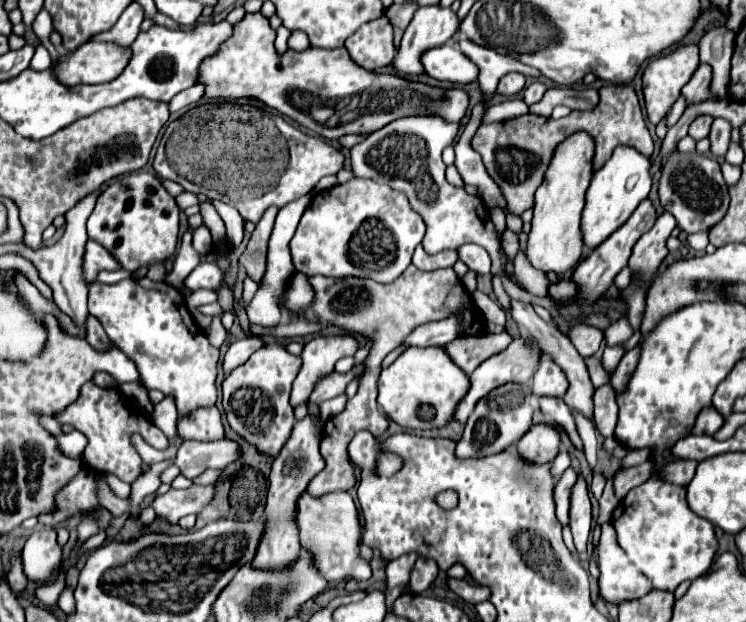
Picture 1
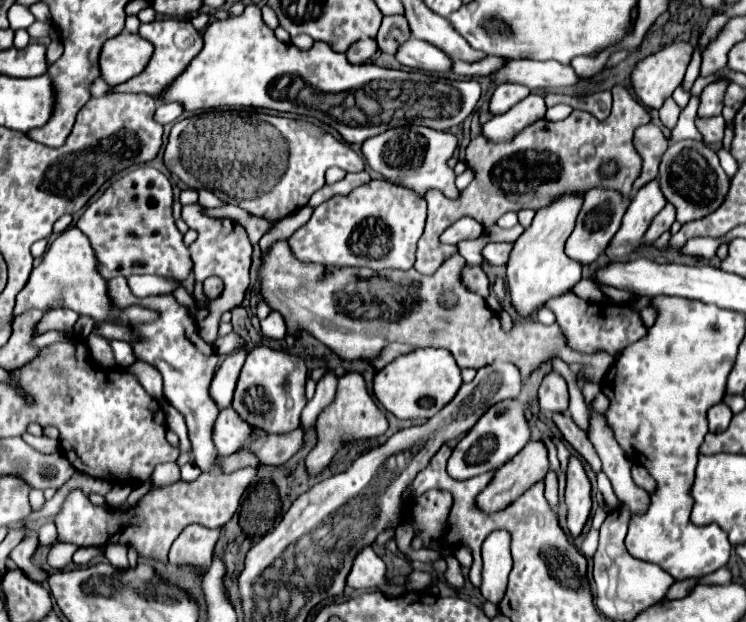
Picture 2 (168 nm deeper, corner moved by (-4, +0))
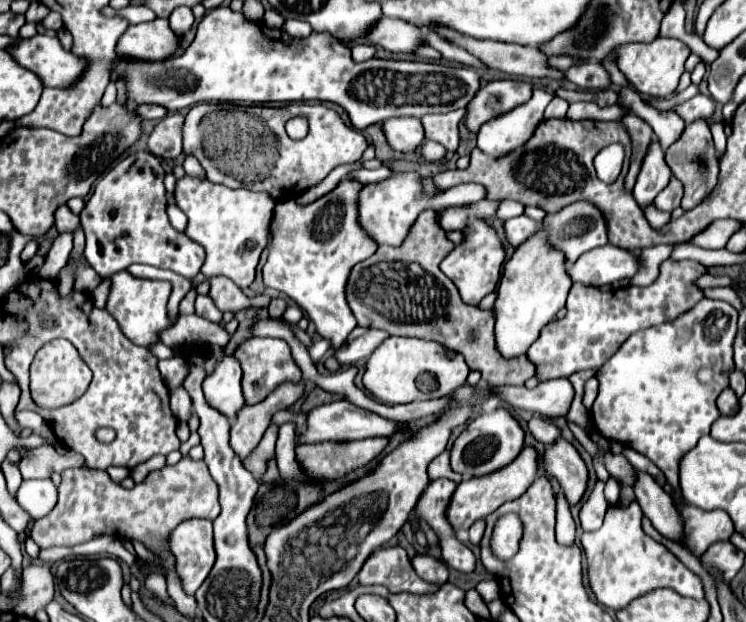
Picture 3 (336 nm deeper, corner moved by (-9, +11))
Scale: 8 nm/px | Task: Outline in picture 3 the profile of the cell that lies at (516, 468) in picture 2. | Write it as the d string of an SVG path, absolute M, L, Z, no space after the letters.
M525 447L517 461L509 463L509 467L499 469L499 473L491 473L489 477L479 477L479 479L467 479L461 481L447 505L445 517L451 525L451 529L455 533L463 533L469 531L469 527L477 521L477 519L485 519L487 515L491 515L497 507L501 507L505 501L513 501L517 497L521 497L527 487L535 481L537 477L537 453L533 447Z

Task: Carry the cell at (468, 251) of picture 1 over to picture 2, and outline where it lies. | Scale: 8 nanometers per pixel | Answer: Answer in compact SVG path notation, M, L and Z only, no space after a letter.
M490 242L482 250L482 258L490 266L504 266L508 262L510 250L512 250L512 244L506 244L506 242Z

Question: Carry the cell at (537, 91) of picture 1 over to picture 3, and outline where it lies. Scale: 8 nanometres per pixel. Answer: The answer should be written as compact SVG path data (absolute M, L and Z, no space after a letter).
M535 89L533 97L517 109L487 121L477 133L477 147L489 157L503 157L529 141L537 125L543 121L543 111L553 99L551 93Z

